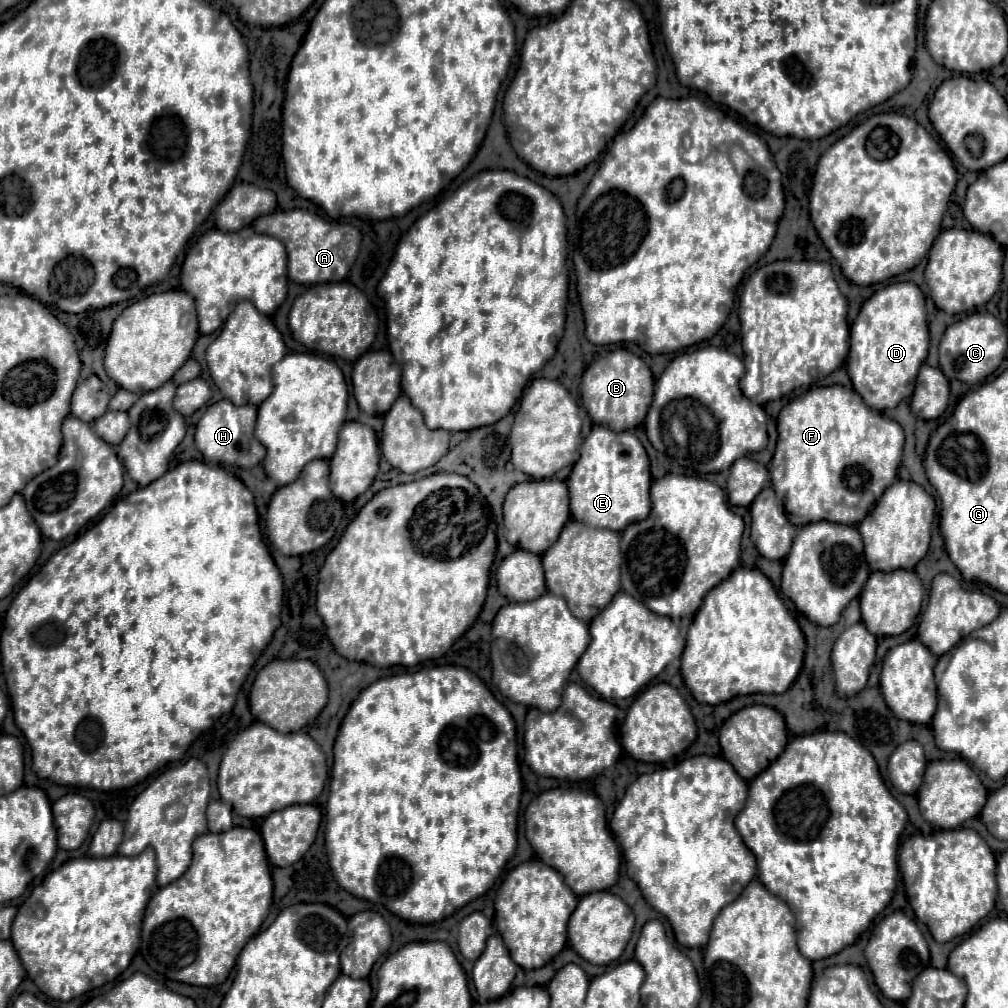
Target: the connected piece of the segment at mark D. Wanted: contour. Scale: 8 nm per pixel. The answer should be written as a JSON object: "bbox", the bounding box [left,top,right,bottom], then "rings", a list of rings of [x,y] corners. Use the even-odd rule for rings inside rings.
{"bbox":[847,282,929,410],"rings":[[[895,282],[875,292],[861,308],[859,316],[851,326],[851,350],[847,358],[847,370],[855,390],[861,394],[865,404],[873,410],[895,408],[905,398],[911,398],[915,388],[915,376],[921,364],[927,358],[929,348],[929,330],[927,330],[927,312],[925,312],[925,296],[913,282]]]}

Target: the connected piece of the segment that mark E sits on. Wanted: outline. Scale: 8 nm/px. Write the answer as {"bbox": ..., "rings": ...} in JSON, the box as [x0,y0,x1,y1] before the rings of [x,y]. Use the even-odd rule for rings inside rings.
{"bbox":[567,426,651,532],"rings":[[[593,426],[581,446],[581,456],[571,470],[567,486],[573,520],[591,528],[621,532],[629,524],[645,520],[647,512],[651,512],[649,458],[643,444],[631,430],[613,432],[605,426]]]}

